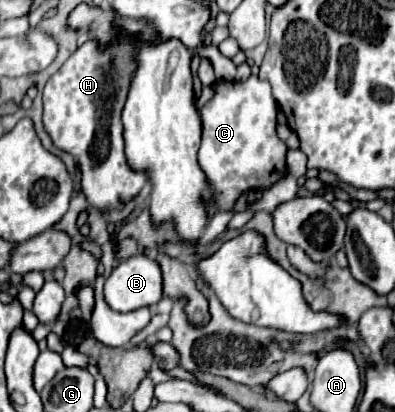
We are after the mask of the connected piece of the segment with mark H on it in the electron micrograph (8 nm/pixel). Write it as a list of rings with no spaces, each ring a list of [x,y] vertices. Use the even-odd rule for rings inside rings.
[[[118,18],[116,24],[122,28],[120,44],[114,44],[100,52],[96,42],[88,40],[66,60],[66,64],[48,80],[44,88],[46,132],[50,134],[56,148],[66,150],[78,158],[78,164],[82,168],[82,192],[88,204],[100,214],[108,214],[110,210],[120,208],[136,198],[148,180],[144,172],[134,172],[126,164],[120,114],[126,102],[130,78],[136,70],[136,64],[132,60],[134,44],[130,42],[130,36],[156,42],[158,32],[142,20]]]

